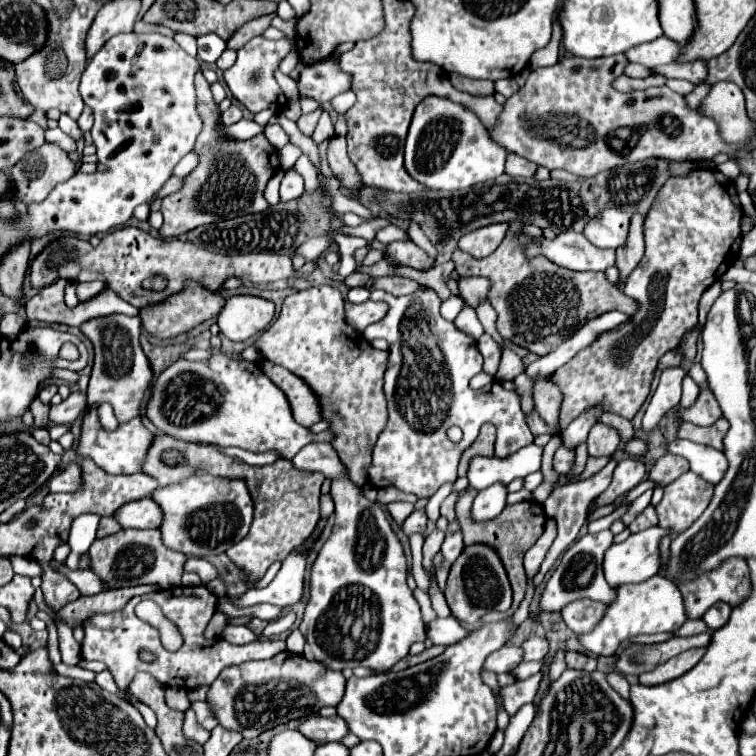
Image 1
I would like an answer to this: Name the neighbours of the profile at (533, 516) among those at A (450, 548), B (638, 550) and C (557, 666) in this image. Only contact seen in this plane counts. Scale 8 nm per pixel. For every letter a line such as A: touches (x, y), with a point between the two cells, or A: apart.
A: touches (462, 538)
B: apart
C: apart

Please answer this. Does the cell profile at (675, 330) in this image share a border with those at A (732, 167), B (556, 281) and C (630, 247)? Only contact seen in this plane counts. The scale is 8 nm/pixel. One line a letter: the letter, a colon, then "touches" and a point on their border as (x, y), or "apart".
A: touches (724, 174)
B: touches (631, 298)
C: touches (643, 253)

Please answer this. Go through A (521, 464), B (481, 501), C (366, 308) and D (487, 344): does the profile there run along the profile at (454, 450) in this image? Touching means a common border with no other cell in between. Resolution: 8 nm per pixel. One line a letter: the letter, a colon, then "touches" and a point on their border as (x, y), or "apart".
A: touches (513, 453)
B: apart
C: touches (385, 302)
D: touches (480, 354)

